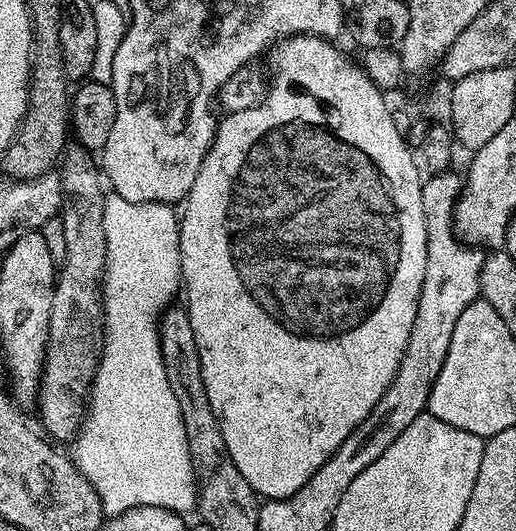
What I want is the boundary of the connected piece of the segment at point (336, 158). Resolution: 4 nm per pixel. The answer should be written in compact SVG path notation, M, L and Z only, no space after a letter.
M295 34L283 37L274 43L268 51L270 66L278 75L273 76L269 83L266 98L254 110L236 111L227 113L218 123L218 129L214 132L214 139L200 164L200 172L196 172L196 184L186 193L184 205L180 210L181 230L179 232L180 260L182 261L181 285L186 292L184 309L186 315L192 320L192 332L196 336L196 348L200 352L200 372L204 372L204 388L208 388L208 400L212 404L212 412L216 412L216 420L220 424L220 432L224 432L224 444L228 444L228 456L232 456L232 464L240 468L240 476L248 480L248 484L254 489L255 494L263 499L287 498L292 496L324 465L328 459L348 440L352 431L366 419L368 412L376 408L380 396L392 384L396 372L400 368L400 360L404 356L404 348L408 348L408 336L412 336L412 320L416 320L416 308L420 300L420 288L424 284L424 268L426 267L426 233L424 232L424 210L420 204L422 195L423 175L419 174L414 159L415 151L406 145L405 137L396 132L392 122L391 107L386 106L387 96L373 81L366 71L356 61L349 62L340 51L334 47L333 41L317 37L313 34Z

